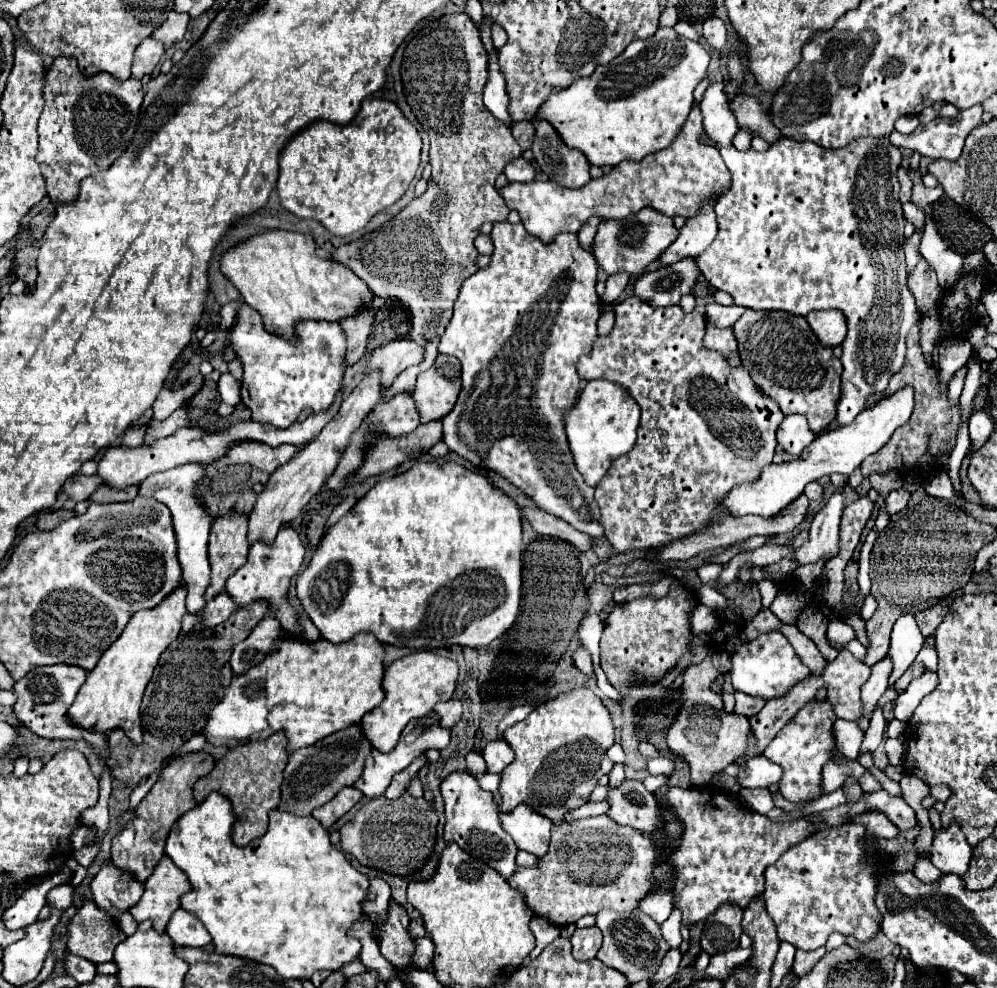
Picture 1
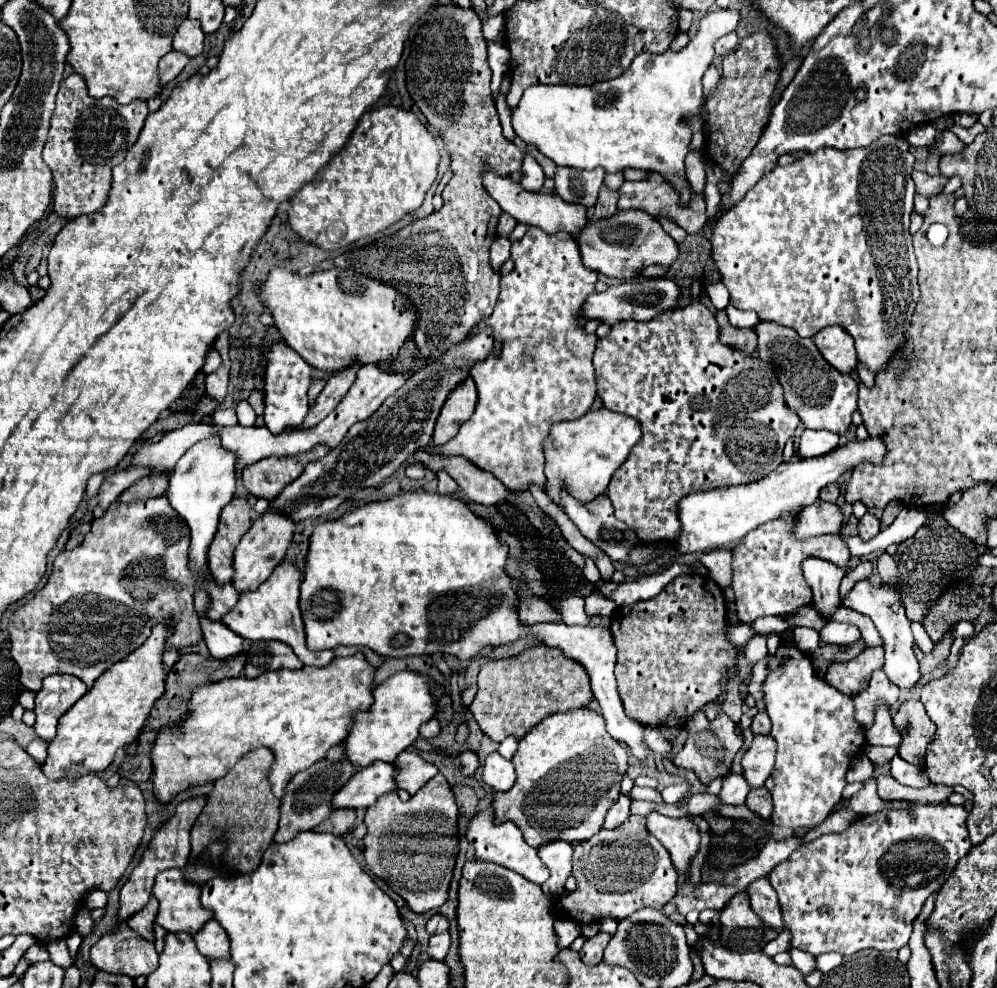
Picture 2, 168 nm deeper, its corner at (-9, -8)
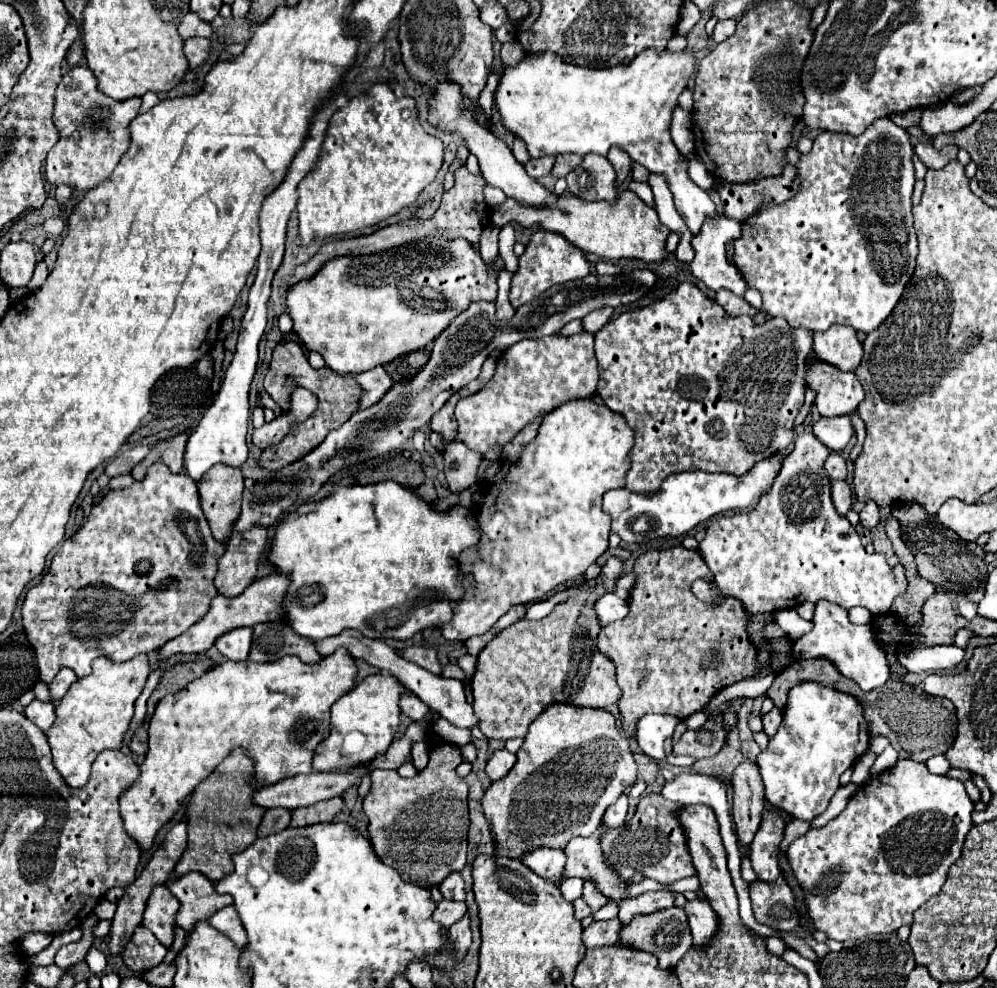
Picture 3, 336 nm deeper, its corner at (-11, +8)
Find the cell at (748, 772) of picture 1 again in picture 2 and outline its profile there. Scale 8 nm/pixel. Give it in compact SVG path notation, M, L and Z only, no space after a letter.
M728 774L722 780L722 790L716 794L720 804L742 804L748 796L750 788L740 774Z

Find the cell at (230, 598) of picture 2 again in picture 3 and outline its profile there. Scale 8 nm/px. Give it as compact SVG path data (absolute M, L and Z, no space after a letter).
M158 462L148 468L144 480L130 488L110 490L92 506L84 526L70 536L62 550L52 558L42 580L26 592L22 606L22 626L36 654L38 676L50 682L62 666L72 668L78 678L90 674L90 664L98 656L110 656L126 662L136 654L154 652L196 624L218 594L214 588L214 570L226 546L210 534L200 508L198 486L186 474L174 474Z

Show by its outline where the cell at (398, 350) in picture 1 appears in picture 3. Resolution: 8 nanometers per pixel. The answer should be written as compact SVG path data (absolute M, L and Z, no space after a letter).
M384 366L366 370L362 374L356 374L354 378L356 378L356 382L360 386L360 392L362 392L360 400L358 400L358 408L374 406L382 398L382 394L392 386L392 378L384 370Z

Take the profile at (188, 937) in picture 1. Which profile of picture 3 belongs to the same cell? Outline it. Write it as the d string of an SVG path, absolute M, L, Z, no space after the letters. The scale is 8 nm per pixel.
M226 906L220 912L216 912L214 916L210 916L208 924L212 928L216 928L218 932L222 932L226 938L230 938L236 948L242 948L246 944L246 932L242 928L242 922L240 922L234 906Z

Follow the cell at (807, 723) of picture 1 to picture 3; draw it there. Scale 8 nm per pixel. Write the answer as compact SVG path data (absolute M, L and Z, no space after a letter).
M806 680L788 692L782 724L768 748L758 756L766 786L766 800L798 820L814 820L822 814L840 786L840 776L868 750L868 726L860 702L832 686Z

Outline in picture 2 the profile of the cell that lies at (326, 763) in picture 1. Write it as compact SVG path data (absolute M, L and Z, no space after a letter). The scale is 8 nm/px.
M338 744L328 750L324 760L318 760L316 764L312 764L310 768L302 770L298 776L294 776L286 788L286 796L282 798L280 826L278 826L278 832L274 834L274 842L284 844L284 842L292 840L296 834L300 834L304 830L312 830L322 820L326 820L332 814L330 800L332 800L334 792L338 788L342 788L346 784L346 780L350 780L354 774L356 774L356 770L348 764L342 744Z

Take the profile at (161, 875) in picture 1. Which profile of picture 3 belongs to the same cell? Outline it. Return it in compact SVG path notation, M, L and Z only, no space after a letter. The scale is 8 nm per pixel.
M190 872L182 878L170 874L166 886L180 902L176 924L184 930L192 930L198 920L208 920L220 908L232 904L230 894L218 894L214 882L198 872Z

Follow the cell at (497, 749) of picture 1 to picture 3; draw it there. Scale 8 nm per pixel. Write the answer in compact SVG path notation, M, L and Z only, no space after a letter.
M506 748L496 750L486 764L486 774L490 776L490 780L500 780L510 772L514 762L516 762L516 756L512 752L508 752Z

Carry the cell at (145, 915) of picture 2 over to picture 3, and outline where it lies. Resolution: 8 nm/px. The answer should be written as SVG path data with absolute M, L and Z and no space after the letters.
M154 886L144 910L144 926L164 944L166 948L174 938L174 916L178 912L178 900L164 886Z

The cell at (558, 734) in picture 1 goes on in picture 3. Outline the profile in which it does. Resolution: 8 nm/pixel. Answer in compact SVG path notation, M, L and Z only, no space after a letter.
M552 704L550 708L546 708L546 712L542 712L528 728L528 734L524 738L522 748L516 752L516 764L512 768L512 772L508 772L508 776L504 776L502 780L496 780L490 784L490 788L486 790L484 798L482 798L482 808L484 808L484 816L492 826L492 834L496 838L496 854L498 856L510 856L510 858L520 858L522 852L532 850L534 846L548 846L548 848L564 848L568 844L570 838L574 836L592 836L596 832L596 828L602 822L602 816L606 812L606 808L618 800L618 796L630 788L636 780L636 762L632 758L632 750L630 750L630 740L616 728L616 718L602 708L582 708L582 706L570 706L570 704Z

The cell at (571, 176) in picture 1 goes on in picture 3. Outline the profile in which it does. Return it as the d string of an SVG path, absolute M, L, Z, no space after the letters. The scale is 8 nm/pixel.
M586 154L582 164L566 176L566 182L572 196L582 196L586 202L598 202L616 198L616 188L612 186L614 178L614 168L604 156Z

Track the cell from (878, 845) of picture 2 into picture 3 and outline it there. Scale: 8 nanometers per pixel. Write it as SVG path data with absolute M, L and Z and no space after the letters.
M900 760L894 768L882 772L880 776L868 778L864 782L864 786L858 788L858 792L852 796L852 800L848 802L846 810L842 814L838 814L834 820L830 820L826 826L822 828L812 828L808 830L804 836L796 838L788 850L786 850L786 858L788 864L798 880L798 884L804 890L804 898L806 898L806 908L808 908L808 916L814 924L816 930L822 930L828 938L834 938L838 942L846 942L846 940L856 940L856 938L864 938L868 934L886 934L886 932L896 932L900 926L912 926L912 912L916 908L920 908L922 904L926 904L932 896L938 894L938 890L942 888L946 874L950 870L950 866L958 860L962 844L964 844L964 836L968 834L968 830L974 826L970 814L974 810L974 804L970 800L970 796L966 794L964 786L960 780L954 778L946 778L946 776L936 776L932 774L924 762L914 762L914 760Z

